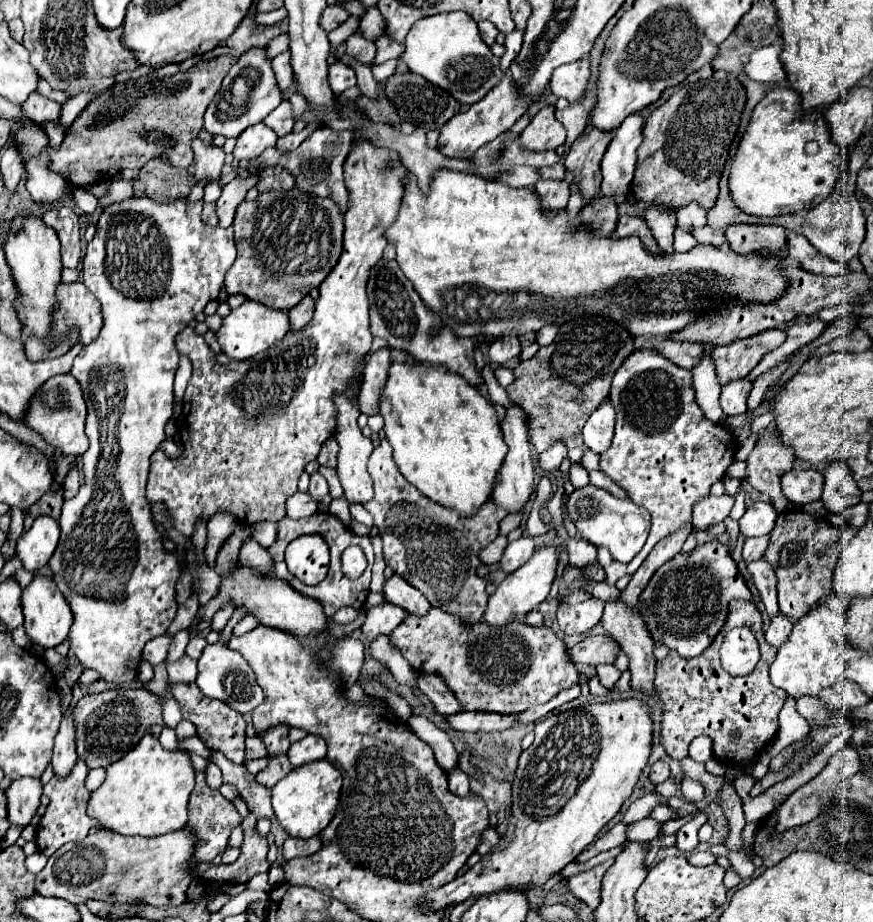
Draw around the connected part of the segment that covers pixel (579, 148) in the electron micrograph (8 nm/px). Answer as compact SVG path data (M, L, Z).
M586 126L586 130L572 142L570 152L566 154L566 168L572 172L574 182L582 190L584 204L598 196L602 174L600 162L612 140L612 132L602 132L594 126Z

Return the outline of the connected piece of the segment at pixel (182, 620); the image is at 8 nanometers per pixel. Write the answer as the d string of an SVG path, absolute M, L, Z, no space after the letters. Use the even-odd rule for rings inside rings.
M192 594L186 604L178 606L178 614L176 614L176 618L174 618L174 624L168 628L166 634L176 634L176 632L180 632L180 630L190 628L190 624L196 620L198 608L200 608L200 602L198 602L196 594Z

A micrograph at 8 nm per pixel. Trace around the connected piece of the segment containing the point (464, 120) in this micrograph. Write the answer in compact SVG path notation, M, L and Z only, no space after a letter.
M504 76L502 84L498 88L492 88L478 104L472 104L470 108L458 112L452 120L448 120L442 130L436 144L436 150L444 156L462 156L470 158L476 154L478 148L484 144L496 140L502 132L510 130L512 124L526 112L526 104L518 104L518 94L514 92L514 84L510 84L510 76Z

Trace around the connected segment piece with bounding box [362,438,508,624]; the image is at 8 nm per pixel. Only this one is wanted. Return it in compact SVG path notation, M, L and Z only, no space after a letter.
M384 438L380 440L380 446L374 448L370 460L368 460L368 472L374 480L374 498L364 502L362 506L372 514L374 524L380 530L382 542L384 542L384 560L388 566L392 566L394 574L402 576L408 584L422 590L428 602L436 608L446 610L448 614L460 616L466 624L478 624L484 616L488 592L486 582L488 576L478 576L476 570L482 564L478 558L478 552L488 546L498 536L498 524L508 514L504 508L500 508L494 498L488 498L472 516L460 516L452 508L442 508L442 504L436 504L434 500L426 498L418 488L414 488L398 470L394 458L392 458L392 446Z

